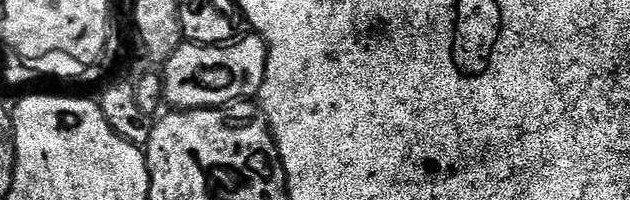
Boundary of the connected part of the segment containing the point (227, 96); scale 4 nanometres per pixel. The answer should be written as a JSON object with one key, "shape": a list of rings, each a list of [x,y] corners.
{"shape":[[[252,36],[218,45],[182,43],[163,65],[164,104],[180,111],[210,109],[216,105],[229,105],[242,98],[256,98],[265,82],[269,51],[260,36]]]}

